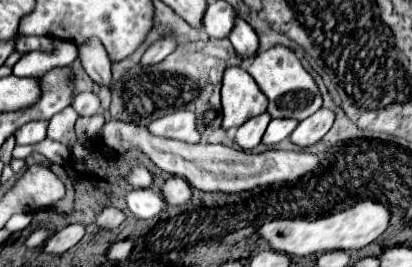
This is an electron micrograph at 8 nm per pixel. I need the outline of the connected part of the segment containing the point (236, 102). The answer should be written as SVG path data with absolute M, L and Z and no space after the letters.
M232 66L224 72L222 80L222 128L238 128L246 120L260 116L266 112L266 96L254 84L250 74L240 68Z

